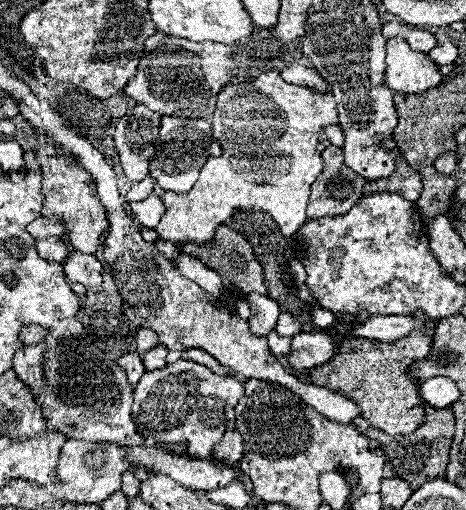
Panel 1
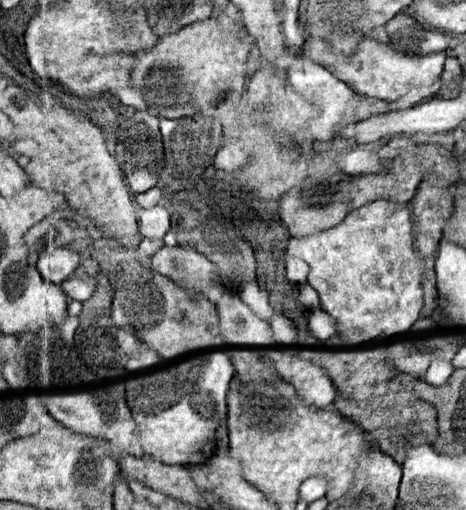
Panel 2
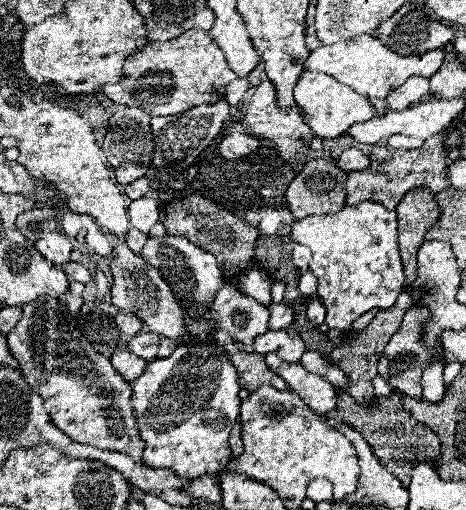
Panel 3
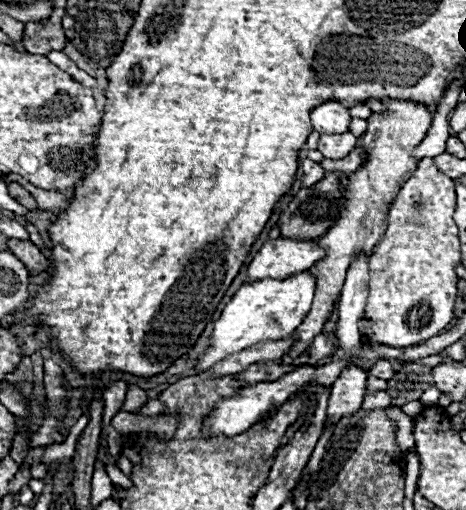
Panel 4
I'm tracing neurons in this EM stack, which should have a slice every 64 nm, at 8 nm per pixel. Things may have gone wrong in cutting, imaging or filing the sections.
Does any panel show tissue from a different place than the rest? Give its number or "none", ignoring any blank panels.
4

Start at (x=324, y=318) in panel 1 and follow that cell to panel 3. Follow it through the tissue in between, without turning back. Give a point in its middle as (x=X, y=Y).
(x=316, y=311)

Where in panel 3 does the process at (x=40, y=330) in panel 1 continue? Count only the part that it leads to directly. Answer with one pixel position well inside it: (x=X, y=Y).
(x=7, y=319)

